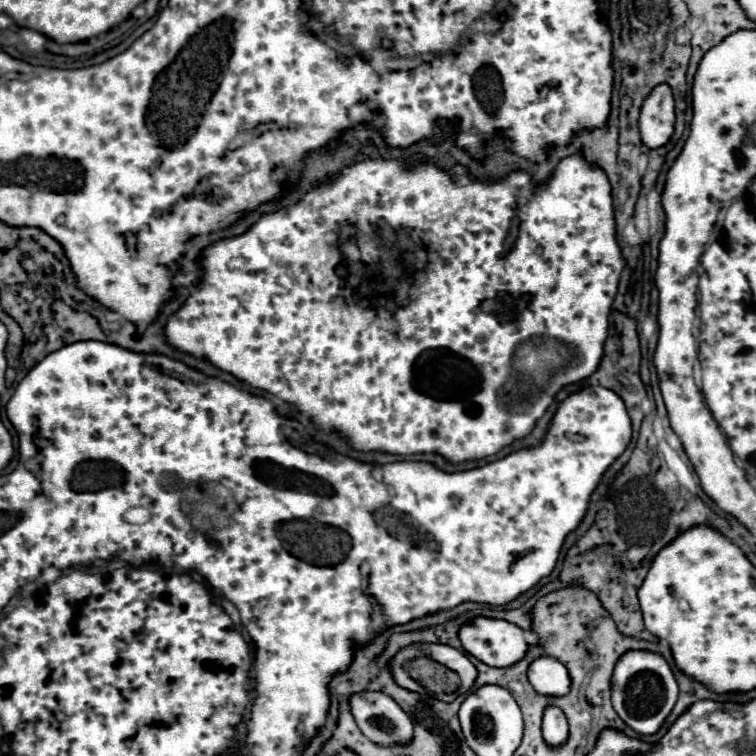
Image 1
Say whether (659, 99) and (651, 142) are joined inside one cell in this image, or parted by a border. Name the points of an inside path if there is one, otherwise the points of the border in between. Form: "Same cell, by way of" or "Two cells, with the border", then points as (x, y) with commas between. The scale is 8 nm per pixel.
Same cell, by way of (652, 105), (644, 119)

